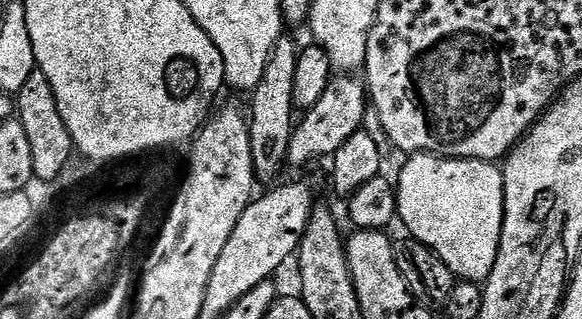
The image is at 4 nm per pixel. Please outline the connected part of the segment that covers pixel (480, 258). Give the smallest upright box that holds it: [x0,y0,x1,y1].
[395,153,505,283]

